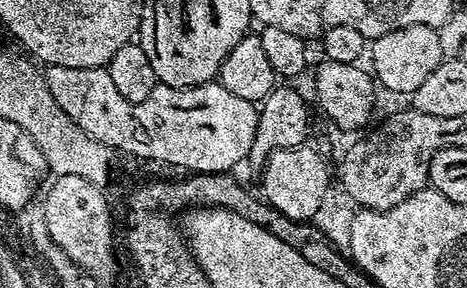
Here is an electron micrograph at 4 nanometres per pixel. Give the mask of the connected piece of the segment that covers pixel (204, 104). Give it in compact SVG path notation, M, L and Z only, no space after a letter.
M56 66L44 68L46 85L56 98L56 106L96 142L113 148L115 153L127 152L138 160L155 160L186 168L187 173L230 172L245 161L256 138L259 105L224 90L217 82L196 86L156 85L144 102L128 102L112 83L109 67L81 68Z

